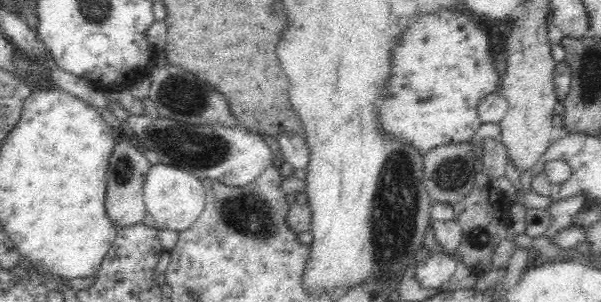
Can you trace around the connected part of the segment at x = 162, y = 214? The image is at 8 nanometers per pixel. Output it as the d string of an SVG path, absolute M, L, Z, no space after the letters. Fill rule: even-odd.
M156 163L148 170L142 186L148 221L157 229L187 230L197 222L206 205L206 188L202 179L187 170Z

